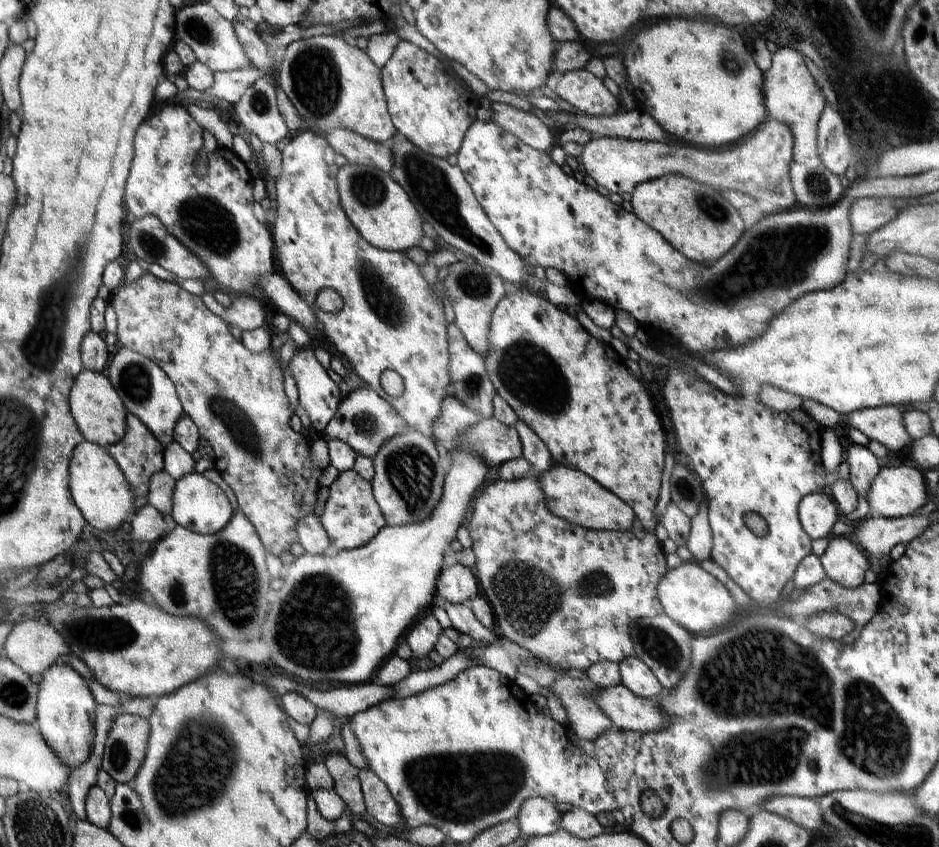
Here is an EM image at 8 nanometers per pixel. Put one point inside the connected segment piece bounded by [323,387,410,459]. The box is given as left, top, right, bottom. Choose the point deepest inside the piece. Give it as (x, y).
(364, 421)

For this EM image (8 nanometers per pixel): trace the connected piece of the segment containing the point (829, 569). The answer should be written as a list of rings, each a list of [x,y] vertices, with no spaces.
[[[831,535],[820,560],[827,578],[849,589],[864,583],[864,574],[870,568],[868,555],[849,536]]]

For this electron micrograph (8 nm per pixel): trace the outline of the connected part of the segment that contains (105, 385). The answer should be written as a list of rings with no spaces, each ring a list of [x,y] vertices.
[[[86,368],[78,376],[69,392],[69,405],[72,418],[76,421],[86,441],[104,447],[117,445],[127,433],[127,408],[116,392],[115,386],[103,373]]]

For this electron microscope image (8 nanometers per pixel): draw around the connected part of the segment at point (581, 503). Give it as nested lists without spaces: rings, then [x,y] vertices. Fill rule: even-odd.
[[[554,463],[552,468],[539,474],[539,481],[544,491],[543,502],[552,514],[588,530],[632,532],[632,524],[637,520],[632,507],[582,471]]]

